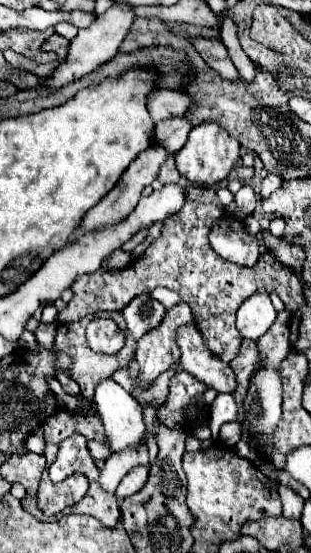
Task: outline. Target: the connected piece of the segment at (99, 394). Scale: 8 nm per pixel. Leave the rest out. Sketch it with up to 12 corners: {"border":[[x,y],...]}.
{"border":[[112,377],[94,405],[110,451],[144,437],[142,405]]}

